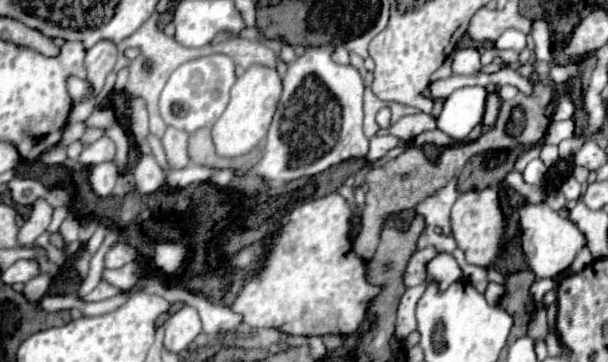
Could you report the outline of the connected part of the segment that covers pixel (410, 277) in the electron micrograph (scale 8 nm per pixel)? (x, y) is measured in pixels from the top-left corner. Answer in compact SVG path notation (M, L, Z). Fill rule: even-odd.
M434 247L420 249L420 251L416 251L412 255L412 259L408 263L408 269L404 273L406 287L414 287L414 285L420 285L420 283L426 283L426 279L428 279L428 271L426 271L428 259L434 259L436 255L438 255L438 251Z

